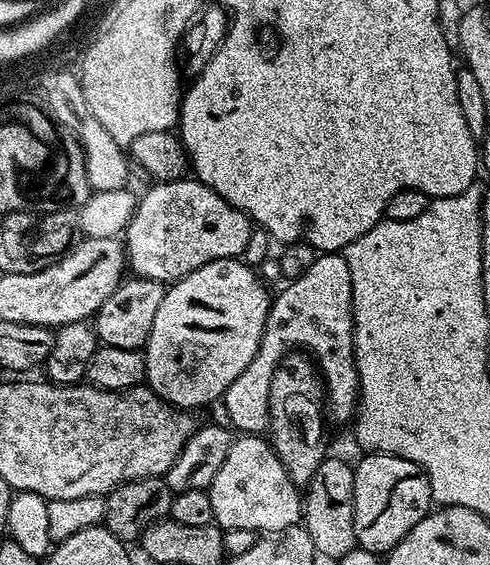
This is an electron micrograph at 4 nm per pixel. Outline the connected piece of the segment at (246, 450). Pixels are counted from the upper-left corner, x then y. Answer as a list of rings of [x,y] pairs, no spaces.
[[[239,435],[232,440],[229,455],[225,455],[225,463],[221,463],[221,471],[217,471],[209,492],[213,499],[214,524],[222,530],[245,527],[263,533],[272,533],[273,531],[281,531],[281,527],[300,524],[300,490],[289,479],[281,459],[277,459],[277,455],[271,448],[270,440],[264,439],[262,436]]]

